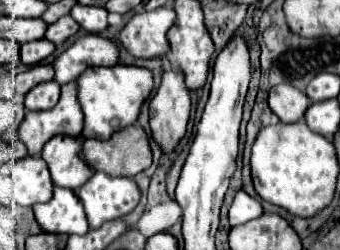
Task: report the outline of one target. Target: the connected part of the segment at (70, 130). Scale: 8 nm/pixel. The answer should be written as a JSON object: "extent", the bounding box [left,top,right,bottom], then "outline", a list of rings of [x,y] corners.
{"extent":[17,82,83,156],"outline":[[[69,82],[61,86],[61,98],[55,108],[41,112],[25,112],[17,138],[27,146],[29,156],[39,156],[43,144],[57,136],[79,136],[83,130],[83,112],[77,102],[77,84]]]}

